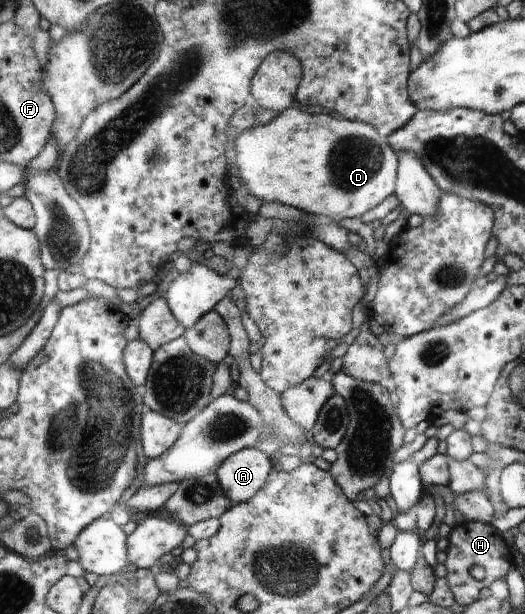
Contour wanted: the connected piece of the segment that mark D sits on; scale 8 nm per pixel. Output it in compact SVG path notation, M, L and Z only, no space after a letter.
M297 107L286 108L262 126L249 128L235 140L236 164L243 189L249 197L293 206L311 214L323 214L335 223L345 218L360 218L379 206L395 190L397 156L385 138L364 122L333 118L329 114L308 114Z

